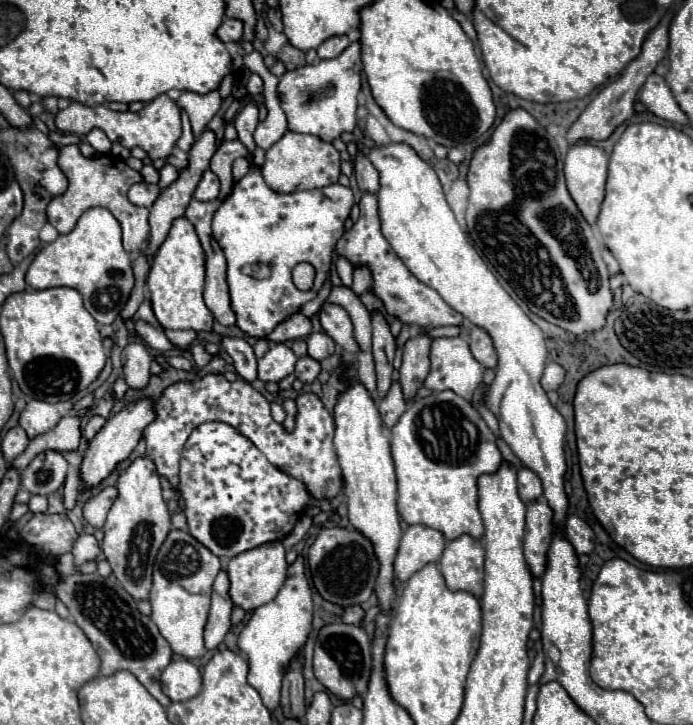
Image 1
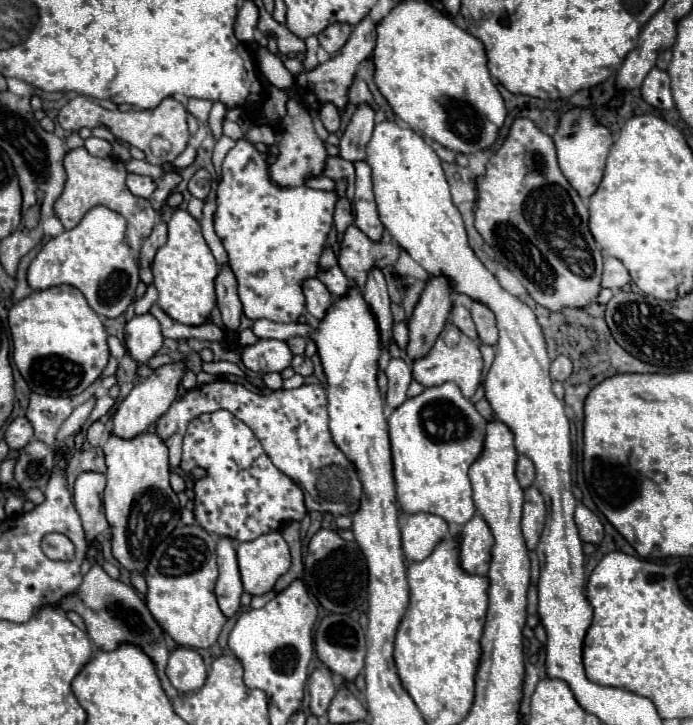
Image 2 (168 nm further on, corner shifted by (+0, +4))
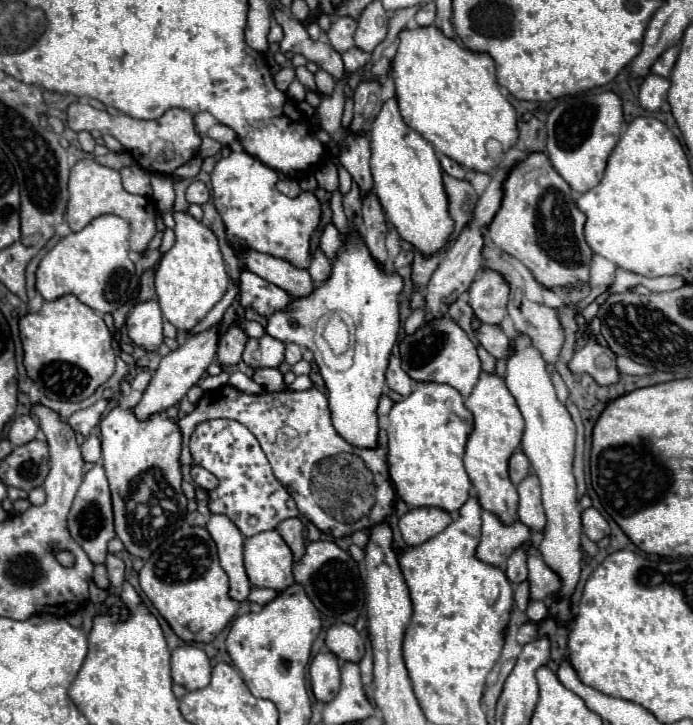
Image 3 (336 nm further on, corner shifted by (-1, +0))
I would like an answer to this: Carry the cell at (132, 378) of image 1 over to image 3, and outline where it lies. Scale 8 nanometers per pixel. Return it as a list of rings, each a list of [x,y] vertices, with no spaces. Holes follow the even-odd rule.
[[[146,301],[136,305],[126,319],[128,337],[132,343],[144,351],[156,351],[162,341],[162,313],[158,301]]]

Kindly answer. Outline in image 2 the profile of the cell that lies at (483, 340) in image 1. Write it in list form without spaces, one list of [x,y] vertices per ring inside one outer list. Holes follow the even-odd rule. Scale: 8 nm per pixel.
[[[473,301],[471,315],[473,315],[473,321],[477,325],[479,341],[487,343],[487,345],[495,345],[497,343],[497,325],[495,325],[493,311],[487,305],[483,305],[479,301]]]

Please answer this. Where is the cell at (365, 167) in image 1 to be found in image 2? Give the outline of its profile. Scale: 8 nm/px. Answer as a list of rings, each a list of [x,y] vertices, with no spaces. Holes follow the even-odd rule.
[[[367,103],[357,107],[347,129],[343,131],[343,137],[339,139],[339,157],[353,163],[365,159],[365,147],[375,127],[373,117],[375,117],[375,111]]]

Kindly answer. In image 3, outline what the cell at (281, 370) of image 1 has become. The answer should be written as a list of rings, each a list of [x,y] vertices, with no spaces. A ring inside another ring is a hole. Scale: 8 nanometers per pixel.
[[[264,335],[260,339],[248,339],[244,349],[244,363],[256,367],[278,367],[284,361],[284,343]]]

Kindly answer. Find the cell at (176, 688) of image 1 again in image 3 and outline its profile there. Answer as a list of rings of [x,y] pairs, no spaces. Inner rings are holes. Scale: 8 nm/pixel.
[[[182,645],[174,649],[170,667],[174,683],[186,687],[188,691],[202,689],[210,683],[210,661],[206,653],[194,645]]]

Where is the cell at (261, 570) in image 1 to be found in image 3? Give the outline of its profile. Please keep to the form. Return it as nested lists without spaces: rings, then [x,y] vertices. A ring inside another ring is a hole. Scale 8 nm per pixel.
[[[264,531],[244,541],[244,567],[252,587],[284,591],[294,583],[292,551],[276,531]]]

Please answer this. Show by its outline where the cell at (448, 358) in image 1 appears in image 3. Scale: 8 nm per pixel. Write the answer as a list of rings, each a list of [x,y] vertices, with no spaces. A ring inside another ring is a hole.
[[[442,317],[430,323],[424,323],[414,335],[408,335],[400,341],[402,369],[410,379],[418,383],[446,383],[458,389],[462,397],[470,397],[480,377],[480,359],[476,345],[464,329],[460,329],[452,319]]]

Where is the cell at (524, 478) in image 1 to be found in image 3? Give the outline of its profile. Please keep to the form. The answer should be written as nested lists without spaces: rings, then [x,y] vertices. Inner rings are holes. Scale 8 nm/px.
[[[522,451],[514,453],[514,455],[510,457],[510,479],[512,479],[512,483],[518,485],[518,483],[524,481],[528,475],[530,475],[530,461],[528,461],[528,457],[526,457]]]

